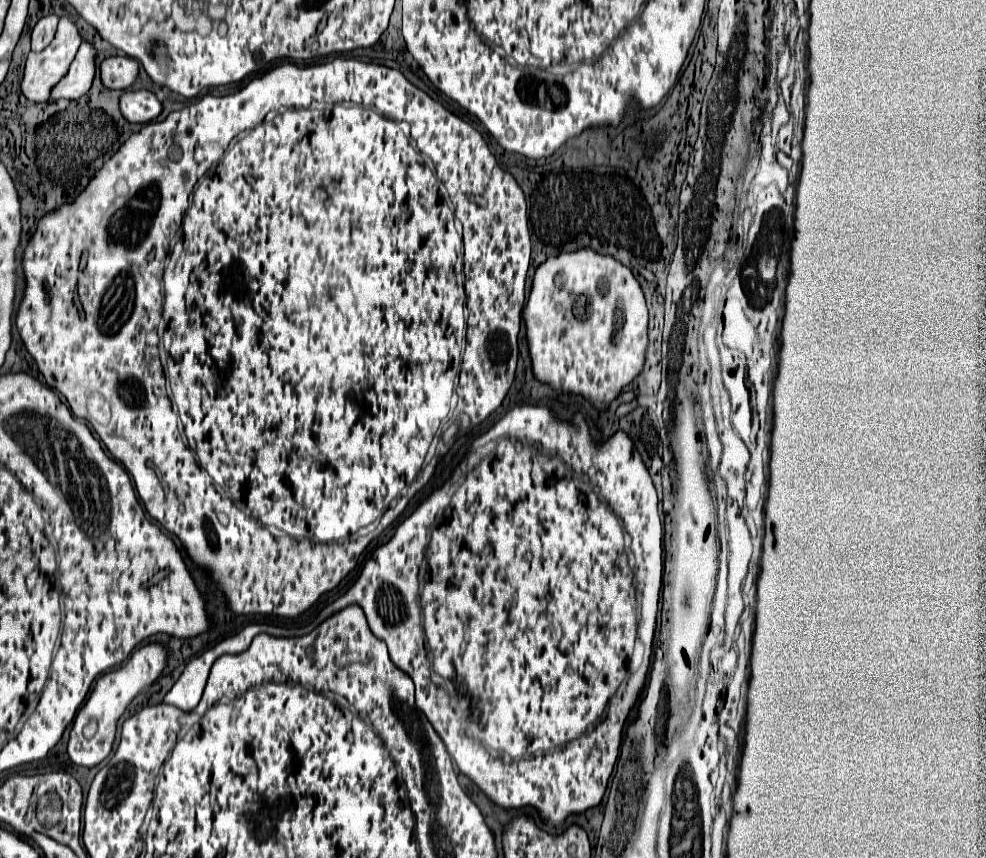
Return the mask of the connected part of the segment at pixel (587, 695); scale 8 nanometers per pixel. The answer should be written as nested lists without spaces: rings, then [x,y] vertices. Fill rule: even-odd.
[[[518,404],[518,405],[516,405],[516,406],[514,406],[514,407],[513,407],[513,408],[512,408],[512,409],[511,409],[511,410],[510,410],[510,411],[509,411],[509,412],[508,412],[508,413],[507,413],[507,414],[506,414],[506,415],[505,415],[505,416],[504,416],[504,417],[503,417],[503,418],[502,418],[502,419],[501,419],[501,420],[500,420],[500,421],[498,421],[498,422],[497,422],[497,423],[496,423],[496,426],[494,426],[494,428],[492,428],[492,430],[489,430],[489,431],[487,431],[487,432],[486,432],[486,433],[484,433],[484,434],[483,434],[483,435],[480,435],[480,436],[479,436],[479,437],[477,437],[477,439],[486,439],[486,442],[498,442],[498,448],[496,448],[496,452],[492,452],[492,456],[488,456],[488,458],[484,458],[484,460],[482,460],[482,462],[480,462],[480,464],[478,464],[478,466],[474,466],[474,470],[472,470],[472,472],[468,472],[468,474],[466,474],[466,473],[467,473],[467,470],[466,470],[466,471],[463,471],[463,476],[465,476],[465,475],[466,475],[466,480],[464,480],[464,482],[462,482],[462,484],[460,484],[460,488],[456,488],[456,490],[454,490],[454,494],[453,494],[453,489],[452,489],[452,488],[451,488],[451,489],[449,489],[449,490],[448,490],[448,488],[440,488],[440,490],[437,490],[437,491],[435,491],[435,492],[433,492],[433,493],[432,493],[432,494],[431,494],[431,495],[430,495],[430,496],[429,496],[429,497],[428,497],[428,498],[427,498],[427,499],[426,499],[426,500],[424,500],[424,501],[423,501],[423,502],[422,502],[422,503],[421,503],[421,504],[420,504],[420,505],[419,505],[419,506],[418,506],[418,507],[417,507],[417,508],[416,508],[416,510],[415,510],[415,511],[414,511],[414,512],[413,512],[413,513],[412,513],[412,516],[410,516],[410,518],[408,518],[408,520],[404,520],[404,522],[402,522],[402,524],[400,524],[400,526],[398,526],[398,530],[396,530],[396,534],[394,534],[394,536],[392,536],[392,540],[390,540],[390,542],[386,542],[386,544],[382,544],[382,546],[380,546],[380,548],[378,548],[378,550],[376,550],[376,552],[374,552],[374,554],[372,554],[372,558],[370,558],[370,560],[368,560],[368,562],[366,562],[366,564],[364,564],[364,568],[362,568],[362,572],[360,572],[360,576],[358,576],[358,580],[356,580],[356,582],[354,582],[354,586],[352,586],[352,588],[350,588],[350,590],[348,590],[348,592],[346,592],[346,594],[344,594],[344,596],[340,596],[340,598],[338,598],[338,600],[336,600],[336,602],[332,602],[332,604],[328,604],[328,606],[326,606],[326,608],[324,608],[324,610],[322,610],[322,612],[320,612],[320,614],[318,614],[318,616],[316,616],[316,620],[312,620],[312,622],[310,622],[310,624],[306,624],[306,626],[300,626],[300,628],[290,628],[290,630],[286,630],[286,628],[278,628],[278,626],[270,626],[270,624],[250,624],[250,626],[246,626],[246,628],[244,628],[244,630],[242,630],[242,632],[238,632],[238,634],[236,634],[236,636],[230,636],[230,638],[226,638],[226,640],[222,640],[222,642],[220,642],[220,644],[216,644],[216,646],[214,646],[214,648],[210,648],[210,650],[208,650],[208,652],[204,652],[204,654],[202,654],[202,656],[198,656],[198,658],[194,658],[194,660],[190,660],[190,662],[188,662],[188,664],[186,664],[186,668],[184,668],[184,672],[182,672],[182,676],[180,676],[180,678],[178,678],[178,680],[176,680],[176,684],[174,684],[174,686],[172,686],[172,688],[170,688],[170,690],[168,690],[168,694],[166,694],[166,696],[164,696],[164,702],[166,702],[166,704],[170,704],[170,706],[176,706],[176,708],[180,708],[180,710],[186,710],[186,712],[190,712],[190,710],[194,710],[194,708],[196,708],[196,704],[198,704],[198,702],[200,702],[200,696],[202,696],[202,690],[204,690],[204,686],[206,686],[206,680],[208,680],[208,672],[210,672],[210,666],[212,666],[212,664],[214,664],[214,660],[216,660],[216,658],[220,658],[220,656],[222,656],[222,654],[240,654],[240,652],[244,652],[244,650],[246,650],[246,648],[248,648],[248,646],[250,646],[250,642],[252,642],[252,638],[254,638],[254,636],[256,636],[256,634],[262,634],[262,632],[268,632],[268,634],[272,634],[272,636],[284,636],[284,638],[292,638],[292,636],[304,636],[304,634],[308,634],[308,632],[312,632],[312,630],[314,630],[314,628],[316,628],[316,626],[318,626],[318,625],[320,625],[320,622],[322,622],[322,620],[326,620],[326,618],[330,618],[330,616],[332,616],[332,614],[334,614],[334,612],[340,612],[340,610],[342,610],[342,608],[346,608],[346,606],[350,606],[350,604],[358,604],[358,606],[360,606],[360,608],[362,608],[362,610],[364,610],[364,614],[366,614],[366,618],[368,618],[368,624],[370,624],[370,630],[372,630],[372,634],[374,634],[374,636],[376,636],[376,638],[380,638],[380,640],[384,640],[384,642],[386,642],[386,646],[387,646],[387,648],[388,648],[388,652],[389,652],[389,655],[390,655],[390,658],[392,658],[392,662],[394,662],[394,664],[396,664],[396,666],[398,666],[398,668],[400,668],[400,670],[404,670],[404,672],[406,672],[406,674],[408,674],[408,676],[410,676],[410,678],[412,678],[412,680],[414,680],[414,685],[415,685],[415,702],[416,702],[416,706],[418,706],[418,708],[420,708],[420,710],[422,710],[422,712],[424,712],[424,714],[426,714],[426,718],[428,718],[428,720],[430,720],[430,722],[432,722],[432,726],[434,726],[434,730],[436,730],[436,732],[438,732],[438,734],[440,734],[440,738],[442,738],[442,740],[444,740],[444,744],[446,744],[446,748],[448,748],[448,754],[450,754],[450,756],[452,756],[452,760],[454,760],[454,762],[456,762],[456,764],[458,764],[458,768],[460,768],[460,772],[462,772],[462,774],[466,774],[466,776],[468,776],[468,778],[472,778],[472,780],[474,780],[474,782],[476,782],[476,784],[478,784],[478,786],[480,786],[480,790],[482,790],[482,792],[484,792],[484,794],[486,794],[486,796],[488,796],[488,798],[490,798],[490,800],[492,800],[492,802],[496,802],[496,804],[498,804],[498,806],[504,806],[504,808],[522,808],[522,806],[534,806],[534,808],[538,808],[538,812],[540,812],[540,816],[542,816],[542,818],[544,818],[544,822],[546,822],[546,824],[548,824],[548,826],[558,826],[558,824],[560,824],[560,822],[562,822],[562,820],[564,820],[564,818],[566,818],[566,816],[568,816],[568,814],[574,814],[574,812],[584,812],[584,810],[588,810],[588,808],[592,808],[592,806],[598,806],[598,804],[600,804],[600,800],[602,800],[602,796],[604,796],[604,792],[606,792],[606,786],[608,786],[608,778],[610,778],[610,774],[612,774],[612,768],[614,768],[614,764],[616,764],[616,758],[618,758],[618,750],[620,750],[620,740],[622,740],[622,728],[624,728],[624,722],[626,722],[626,718],[628,718],[628,712],[630,712],[630,708],[632,708],[632,706],[634,706],[634,702],[636,702],[636,698],[638,698],[638,692],[640,692],[640,690],[642,690],[642,686],[644,686],[644,680],[646,680],[646,672],[648,672],[648,668],[650,668],[650,654],[652,654],[652,646],[650,646],[650,642],[652,642],[652,636],[654,636],[654,626],[656,626],[656,608],[658,608],[658,594],[660,594],[660,582],[662,582],[662,562],[636,562],[636,572],[634,572],[634,576],[636,576],[636,590],[638,590],[638,594],[640,594],[640,622],[636,622],[636,590],[634,590],[634,580],[632,580],[632,570],[630,570],[630,580],[628,580],[628,562],[626,562],[626,554],[624,554],[624,534],[628,534],[628,536],[630,536],[630,550],[632,550],[632,554],[650,554],[650,556],[662,556],[662,524],[660,524],[660,516],[658,516],[658,508],[656,508],[656,506],[658,506],[658,498],[656,498],[656,490],[654,490],[654,484],[652,484],[652,480],[650,480],[650,474],[648,474],[648,470],[646,470],[646,466],[644,466],[644,462],[642,462],[642,458],[640,458],[640,454],[638,454],[638,452],[636,452],[636,448],[634,448],[634,444],[632,444],[632,440],[630,440],[630,438],[628,438],[628,436],[626,436],[626,434],[624,434],[624,432],[616,432],[616,434],[614,434],[614,436],[612,436],[612,438],[610,438],[610,440],[608,440],[608,442],[606,442],[606,444],[602,444],[602,446],[600,446],[600,448],[596,448],[596,446],[594,446],[594,444],[592,444],[592,440],[590,440],[590,434],[588,434],[588,426],[586,426],[586,422],[584,422],[584,418],[582,418],[582,416],[580,416],[580,414],[576,414],[576,418],[574,418],[574,424],[564,424],[564,422],[556,422],[556,420],[554,420],[554,418],[552,418],[552,416],[550,416],[550,410],[548,410],[548,408],[542,408],[542,406],[534,406],[534,405],[531,405],[531,404]],[[636,624],[638,624],[638,638],[640,638],[640,642],[642,642],[642,644],[644,644],[644,648],[646,648],[646,660],[644,660],[644,664],[642,664],[642,666],[640,666],[640,668],[638,668],[638,670],[636,670],[636,672],[630,672],[630,674],[628,674],[628,678],[626,678],[626,672],[628,672],[628,656],[630,656],[630,654],[632,654],[632,650],[634,650],[634,640],[636,640]],[[432,670],[436,670],[436,672],[438,672],[438,674],[440,674],[440,676],[442,676],[442,678],[446,678],[446,682],[450,682],[450,684],[449,684],[449,686],[448,686],[448,690],[449,690],[449,692],[450,692],[450,693],[451,693],[451,696],[450,696],[450,695],[449,695],[449,694],[448,694],[448,692],[446,692],[446,690],[444,690],[444,688],[440,688],[440,686],[436,686],[436,684],[434,684],[434,682],[432,682],[432,678],[430,678],[430,676],[432,676]],[[454,678],[458,678],[458,680],[461,680],[461,681],[462,681],[462,684],[464,684],[464,686],[465,686],[465,689],[466,689],[466,690],[467,690],[467,691],[468,691],[468,693],[469,693],[469,695],[470,695],[470,696],[471,696],[471,702],[472,702],[472,708],[474,708],[474,716],[476,716],[476,720],[474,720],[474,721],[473,721],[473,720],[472,720],[472,716],[471,716],[471,713],[470,713],[470,709],[469,709],[469,710],[468,710],[468,709],[467,709],[467,708],[466,708],[466,709],[465,709],[465,706],[464,706],[464,705],[462,705],[462,703],[461,703],[461,702],[451,702],[451,701],[452,701],[452,700],[451,700],[451,699],[452,699],[452,695],[453,695],[453,694],[455,694],[455,695],[457,695],[457,696],[459,696],[459,694],[458,694],[458,692],[456,692],[456,690],[455,690],[455,689],[457,689],[457,687],[456,687],[456,684],[455,684],[455,685],[454,685],[454,684],[452,684],[452,680],[454,680]],[[622,680],[624,680],[624,690],[620,690],[620,694],[616,694],[616,690],[618,690],[618,686],[620,686],[620,684],[622,684]],[[492,750],[494,750],[494,752],[498,752],[498,754],[510,754],[510,758],[512,758],[512,760],[508,760],[508,762],[506,762],[506,760],[502,760],[502,758],[494,758],[494,756],[492,756]]]

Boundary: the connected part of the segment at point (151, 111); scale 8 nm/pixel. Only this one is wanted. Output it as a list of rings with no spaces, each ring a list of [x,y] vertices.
[[[148,90],[124,92],[120,96],[120,112],[124,114],[124,118],[128,118],[128,122],[142,124],[154,120],[162,112],[162,104]]]

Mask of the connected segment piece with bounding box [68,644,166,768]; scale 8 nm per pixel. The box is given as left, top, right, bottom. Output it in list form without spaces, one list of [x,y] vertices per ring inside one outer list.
[[[148,644],[148,646],[142,646],[140,650],[136,650],[124,666],[104,674],[96,682],[94,692],[90,694],[86,704],[80,708],[80,712],[74,720],[74,726],[70,730],[68,756],[74,764],[90,768],[90,766],[100,764],[110,754],[114,736],[116,736],[118,718],[122,716],[126,706],[138,696],[138,692],[144,686],[150,686],[160,676],[164,664],[166,664],[166,650],[160,644]]]

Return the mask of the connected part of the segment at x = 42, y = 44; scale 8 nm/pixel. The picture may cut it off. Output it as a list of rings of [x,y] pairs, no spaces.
[[[50,14],[50,16],[44,16],[36,22],[34,30],[32,30],[32,50],[34,52],[42,52],[54,38],[56,34],[56,24],[58,24],[58,16]]]

